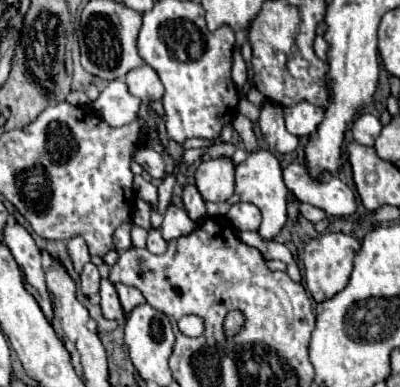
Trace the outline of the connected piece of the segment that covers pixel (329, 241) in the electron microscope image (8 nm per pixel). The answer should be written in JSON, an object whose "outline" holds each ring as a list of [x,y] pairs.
{"outline":[[[324,233],[312,239],[304,247],[304,269],[306,269],[306,287],[312,293],[314,301],[320,303],[324,299],[330,299],[338,291],[342,291],[348,285],[350,273],[352,273],[352,259],[358,251],[358,241],[352,235],[346,233]]]}

